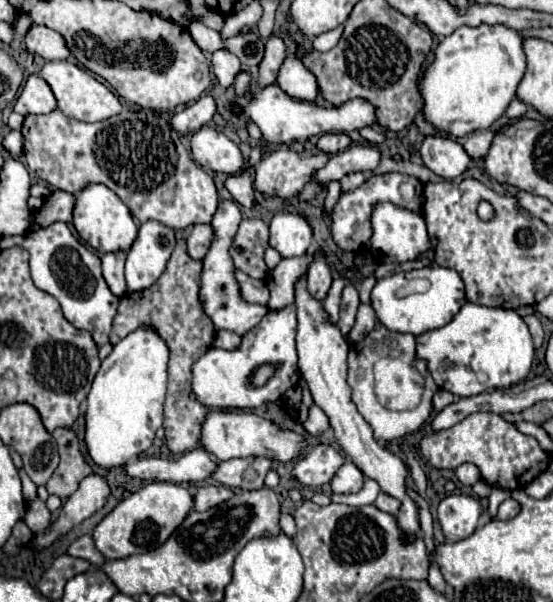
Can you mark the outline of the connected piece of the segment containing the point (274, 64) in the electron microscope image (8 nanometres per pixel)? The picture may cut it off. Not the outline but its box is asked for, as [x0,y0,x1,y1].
[257,36,285,88]

